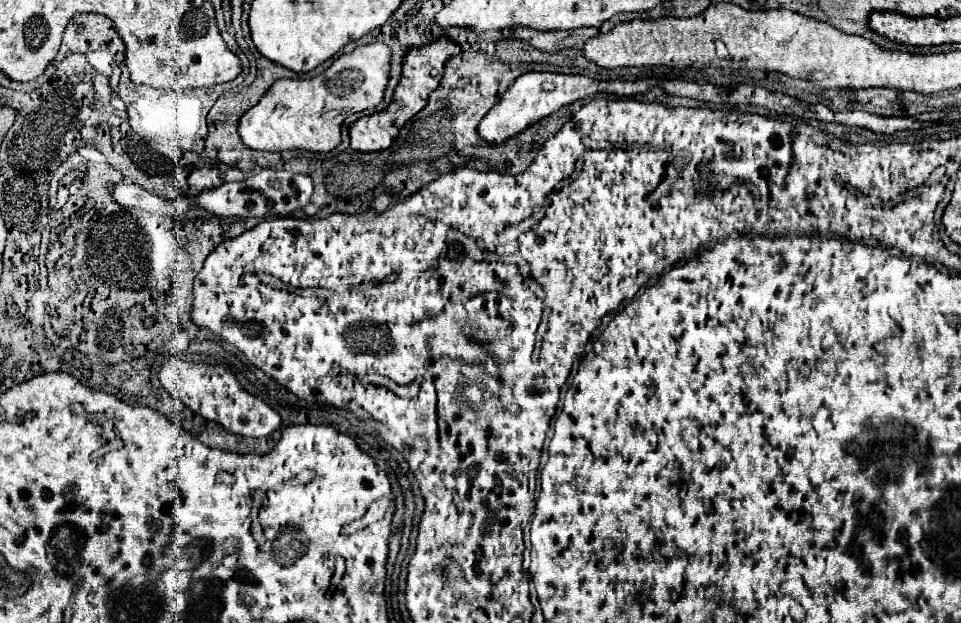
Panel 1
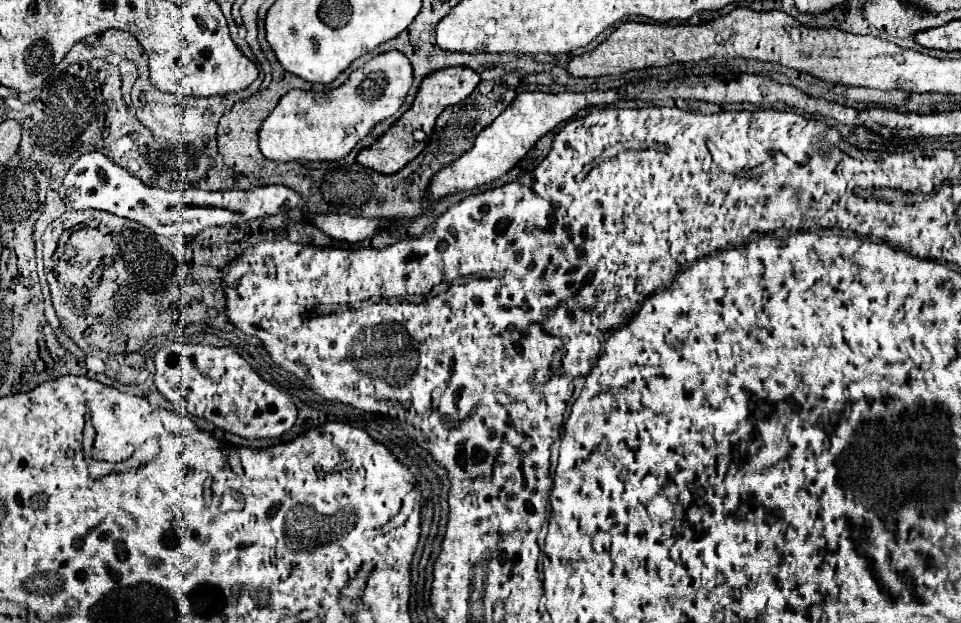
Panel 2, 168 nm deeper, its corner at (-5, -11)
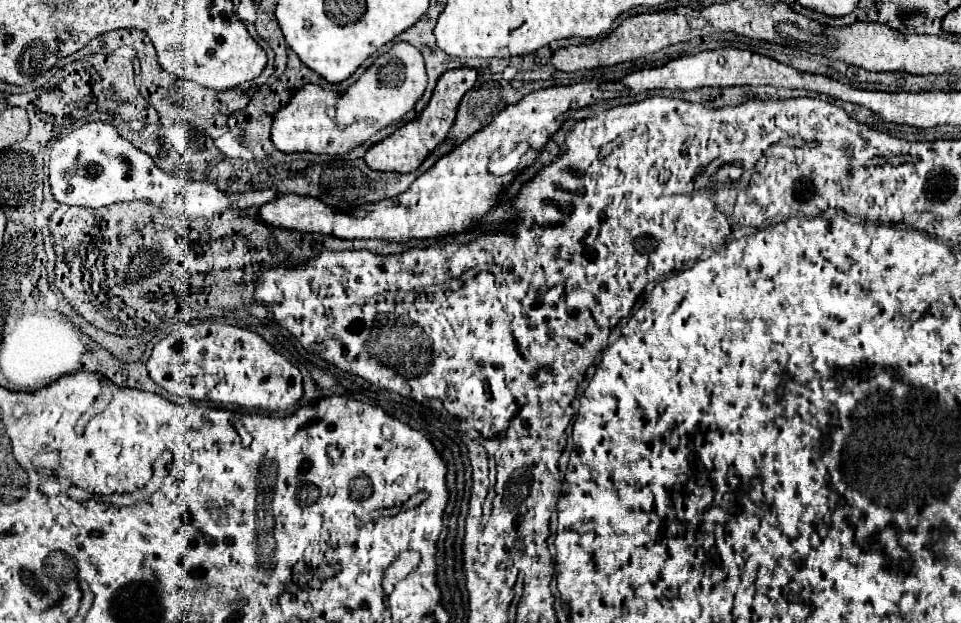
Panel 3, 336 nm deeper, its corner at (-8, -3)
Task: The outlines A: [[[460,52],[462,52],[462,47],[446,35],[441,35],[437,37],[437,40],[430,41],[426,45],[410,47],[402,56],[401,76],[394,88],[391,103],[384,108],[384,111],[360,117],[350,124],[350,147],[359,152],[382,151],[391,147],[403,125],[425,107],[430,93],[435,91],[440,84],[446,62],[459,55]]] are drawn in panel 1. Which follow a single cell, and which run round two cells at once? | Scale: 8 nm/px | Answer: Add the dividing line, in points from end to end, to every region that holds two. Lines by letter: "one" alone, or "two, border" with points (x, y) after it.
A: one

